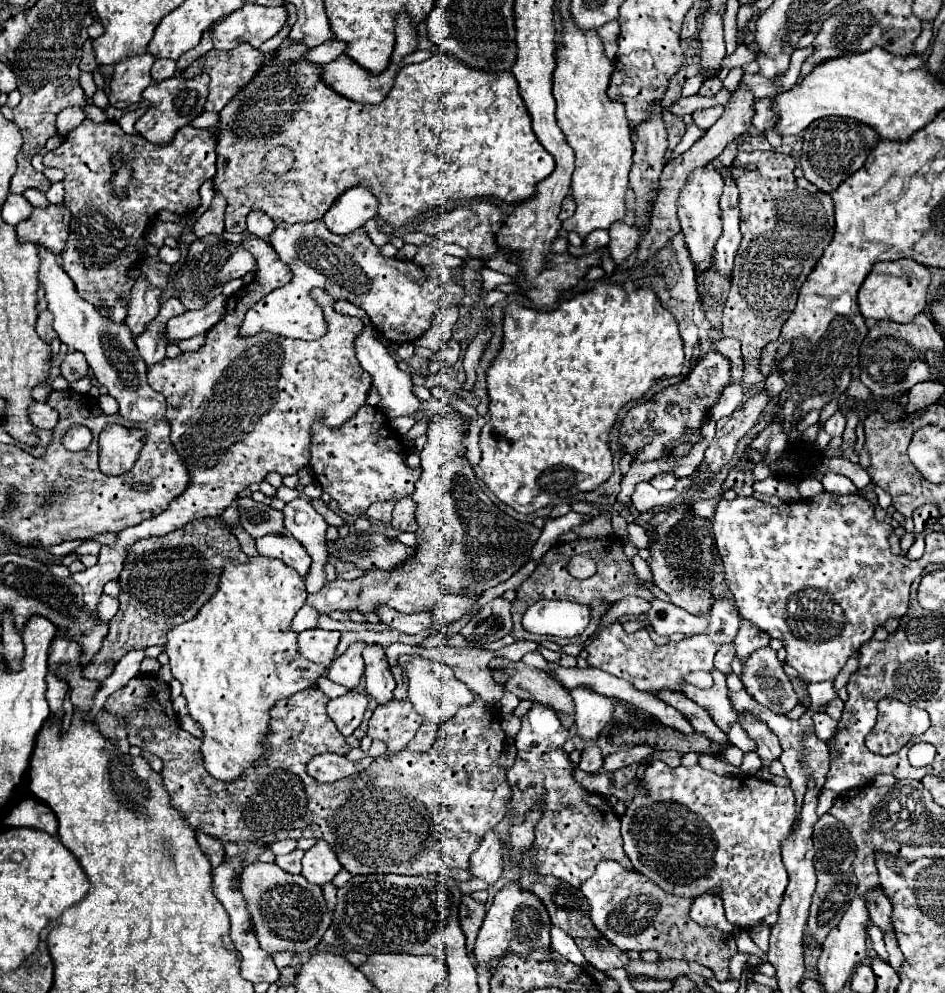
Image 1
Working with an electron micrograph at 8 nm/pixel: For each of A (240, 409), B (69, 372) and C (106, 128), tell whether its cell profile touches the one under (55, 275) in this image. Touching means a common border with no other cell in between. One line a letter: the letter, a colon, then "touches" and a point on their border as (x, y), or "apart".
A: touches (157, 391)
B: touches (83, 355)
C: touches (75, 286)

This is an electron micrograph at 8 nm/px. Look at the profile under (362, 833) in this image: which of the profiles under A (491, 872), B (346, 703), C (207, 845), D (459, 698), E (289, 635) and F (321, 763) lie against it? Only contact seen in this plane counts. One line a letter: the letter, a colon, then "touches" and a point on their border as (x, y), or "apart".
A: touches (478, 846)
B: touches (332, 720)
C: touches (210, 835)
D: touches (459, 708)
E: touches (265, 744)
F: touches (335, 780)

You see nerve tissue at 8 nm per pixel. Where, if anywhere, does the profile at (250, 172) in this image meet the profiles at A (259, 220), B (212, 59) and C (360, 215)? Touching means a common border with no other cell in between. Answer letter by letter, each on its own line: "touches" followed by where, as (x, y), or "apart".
A: touches (262, 212)
B: touches (245, 86)
C: touches (351, 188)

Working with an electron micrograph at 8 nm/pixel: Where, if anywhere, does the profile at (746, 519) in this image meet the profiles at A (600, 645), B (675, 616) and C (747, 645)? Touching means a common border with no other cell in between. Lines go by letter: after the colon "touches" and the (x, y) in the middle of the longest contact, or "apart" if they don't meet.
A: touches (738, 610)
B: apart
C: touches (757, 626)

